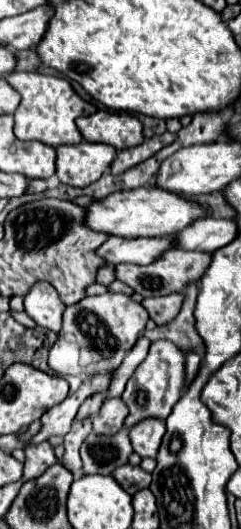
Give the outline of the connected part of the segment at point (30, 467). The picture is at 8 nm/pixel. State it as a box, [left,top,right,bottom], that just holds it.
[23,441,55,479]

